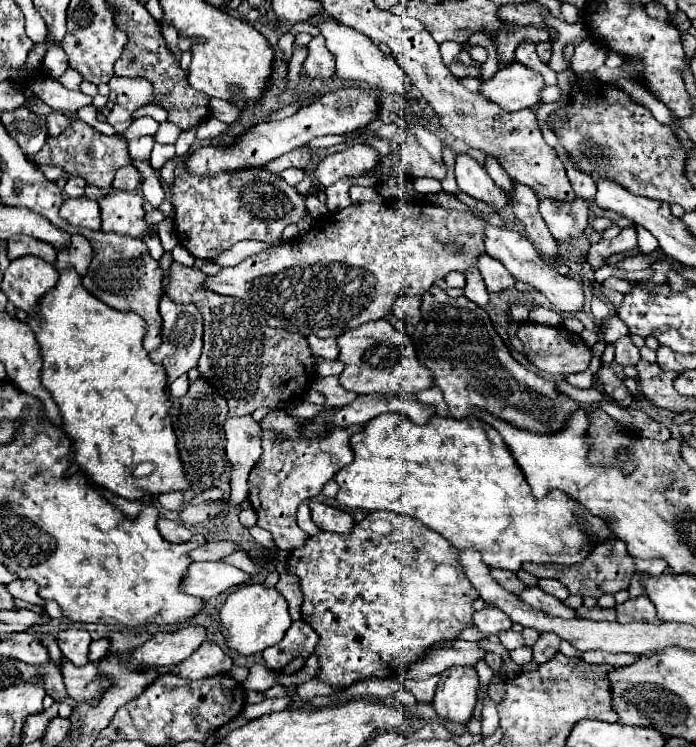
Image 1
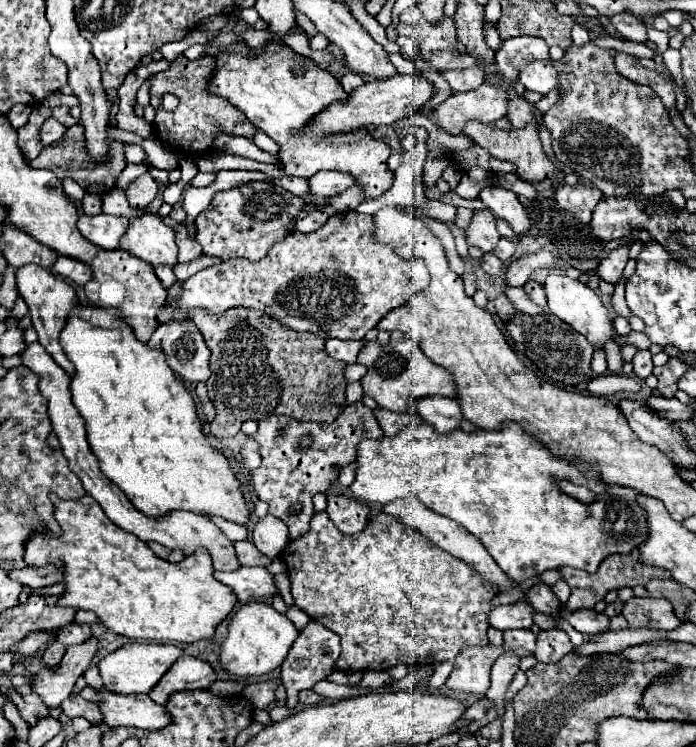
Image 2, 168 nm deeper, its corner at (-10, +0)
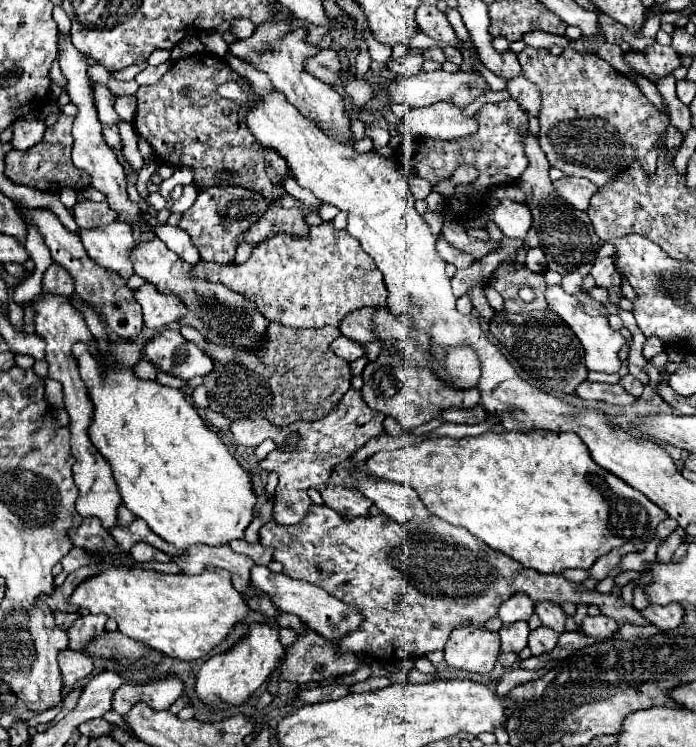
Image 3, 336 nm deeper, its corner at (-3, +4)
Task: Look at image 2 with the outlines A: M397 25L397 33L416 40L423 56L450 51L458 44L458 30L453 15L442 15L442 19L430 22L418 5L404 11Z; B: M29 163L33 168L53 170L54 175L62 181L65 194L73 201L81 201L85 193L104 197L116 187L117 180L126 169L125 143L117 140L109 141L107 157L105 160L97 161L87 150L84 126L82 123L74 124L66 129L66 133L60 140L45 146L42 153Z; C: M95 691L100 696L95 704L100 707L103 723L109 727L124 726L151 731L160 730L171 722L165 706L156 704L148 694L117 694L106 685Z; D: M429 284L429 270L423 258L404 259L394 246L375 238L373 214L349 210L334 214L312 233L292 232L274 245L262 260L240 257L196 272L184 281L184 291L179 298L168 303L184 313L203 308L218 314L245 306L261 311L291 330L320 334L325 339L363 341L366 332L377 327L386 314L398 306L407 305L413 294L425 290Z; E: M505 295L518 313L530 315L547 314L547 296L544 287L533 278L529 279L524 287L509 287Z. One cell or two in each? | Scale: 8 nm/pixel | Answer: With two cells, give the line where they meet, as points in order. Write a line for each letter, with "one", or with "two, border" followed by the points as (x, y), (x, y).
A: one
B: two, border (62, 181), (67, 176), (71, 177), (85, 192)
C: one
D: one
E: two, border (524, 287), (523, 289), (529, 297), (536, 304), (546, 309)

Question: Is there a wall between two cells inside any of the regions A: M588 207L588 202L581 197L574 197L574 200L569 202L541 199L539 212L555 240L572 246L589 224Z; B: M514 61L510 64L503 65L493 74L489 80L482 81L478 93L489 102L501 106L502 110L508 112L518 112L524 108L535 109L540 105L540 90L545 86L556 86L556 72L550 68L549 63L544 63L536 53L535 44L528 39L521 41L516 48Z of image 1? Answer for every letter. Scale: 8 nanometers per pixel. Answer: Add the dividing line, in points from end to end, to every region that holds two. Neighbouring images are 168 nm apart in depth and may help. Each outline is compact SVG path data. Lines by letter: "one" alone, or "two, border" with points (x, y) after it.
A: one
B: two, border (514, 61), (534, 70), (545, 85)

